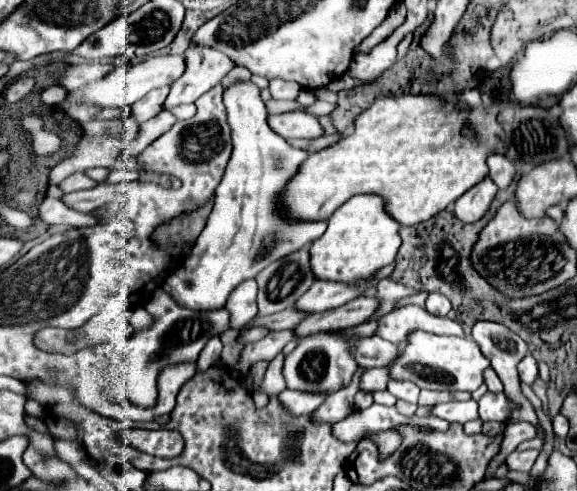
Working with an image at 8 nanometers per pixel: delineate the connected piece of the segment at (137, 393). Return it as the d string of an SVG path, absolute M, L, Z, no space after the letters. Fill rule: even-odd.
M161 288L151 294L145 308L149 310L149 314L153 314L155 324L149 330L135 332L133 338L127 342L129 344L129 358L127 358L129 364L125 366L125 374L121 374L123 382L115 384L115 388L113 388L113 398L117 402L131 400L137 406L149 408L157 400L155 382L157 382L159 372L167 364L195 362L199 352L205 348L205 344L211 336L221 336L225 330L229 330L229 310L227 308L219 308L219 310L211 310L211 312L209 310L205 310L205 312L191 310L191 308L177 304L173 300L173 296Z

